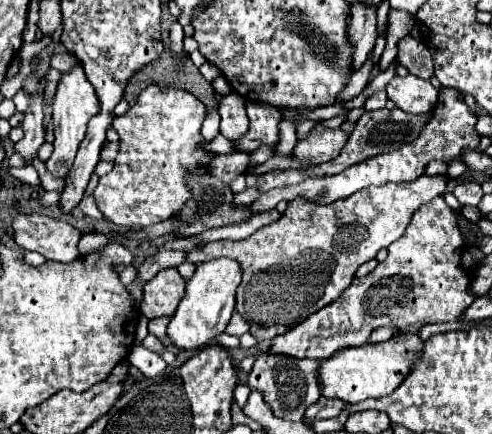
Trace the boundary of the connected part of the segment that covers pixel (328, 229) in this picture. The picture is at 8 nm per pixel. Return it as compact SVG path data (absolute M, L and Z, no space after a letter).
M424 174L408 184L384 184L384 186L372 188L372 192L360 190L328 206L320 206L314 200L300 196L288 204L286 212L274 224L238 242L232 242L232 240L210 242L202 250L192 250L188 254L188 262L200 264L204 260L212 260L214 256L228 256L240 262L244 278L236 292L236 312L242 314L242 318L250 322L250 334L258 342L262 342L262 340L268 340L268 338L274 338L292 330L296 324L304 322L310 314L334 302L340 296L340 292L348 288L358 266L374 258L380 248L388 248L394 240L398 240L404 234L406 226L410 224L410 218L416 212L416 208L444 194L448 182L450 182L448 174L436 174L436 176Z

